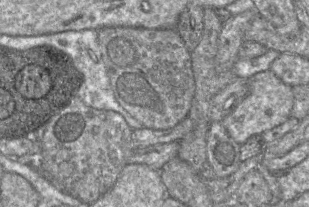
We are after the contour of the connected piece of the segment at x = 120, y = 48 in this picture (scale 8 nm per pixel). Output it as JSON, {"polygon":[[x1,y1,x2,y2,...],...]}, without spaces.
{"polygon":[[102,28,98,43,116,100,144,128,171,129,188,116,195,81,190,52,176,28]]}

